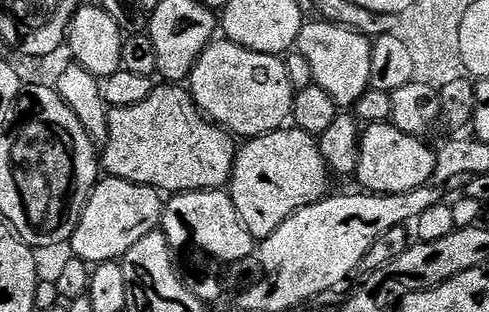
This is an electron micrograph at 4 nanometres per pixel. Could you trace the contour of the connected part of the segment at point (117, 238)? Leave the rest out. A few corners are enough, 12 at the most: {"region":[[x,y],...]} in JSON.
{"region":[[100,179],[69,248],[119,260],[156,231],[158,188]]}

